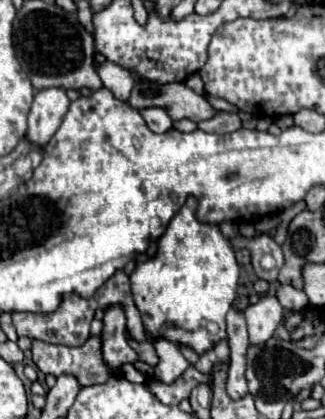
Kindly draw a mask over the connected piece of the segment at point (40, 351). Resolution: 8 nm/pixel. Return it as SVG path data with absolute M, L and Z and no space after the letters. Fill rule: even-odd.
M92 336L80 348L44 344L42 340L34 340L32 360L44 374L74 374L80 380L80 386L104 384L104 380L112 376L110 368L100 356L100 336Z

